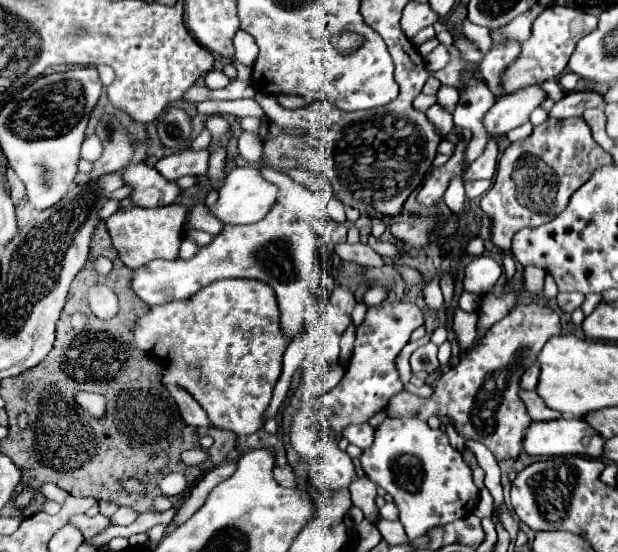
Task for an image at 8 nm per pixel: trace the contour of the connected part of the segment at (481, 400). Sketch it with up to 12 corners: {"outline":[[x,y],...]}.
{"outline":[[544,301],[516,305],[438,381],[388,417],[450,417],[496,461],[532,423],[520,377],[562,333]]}

